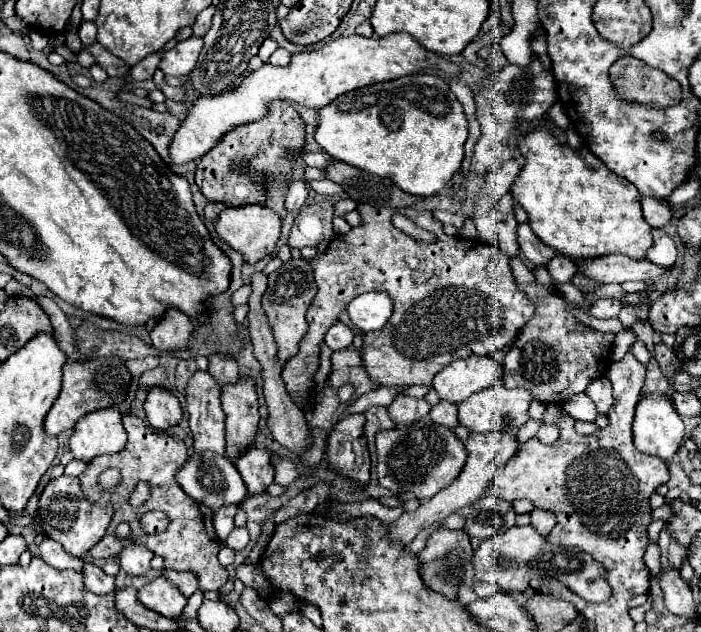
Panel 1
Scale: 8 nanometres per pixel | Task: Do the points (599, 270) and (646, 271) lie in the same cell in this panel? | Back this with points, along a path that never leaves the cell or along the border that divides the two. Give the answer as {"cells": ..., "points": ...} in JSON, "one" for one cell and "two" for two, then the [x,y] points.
{"cells":"one","points":[[622,272]]}

